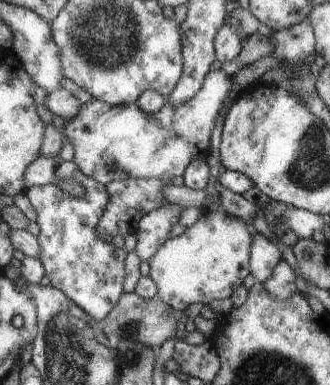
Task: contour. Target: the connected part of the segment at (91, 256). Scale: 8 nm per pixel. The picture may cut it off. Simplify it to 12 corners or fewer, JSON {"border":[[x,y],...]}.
{"border":[[71,161],[72,197],[24,192],[44,282],[95,322],[123,294],[124,249],[97,239],[105,187]]}

